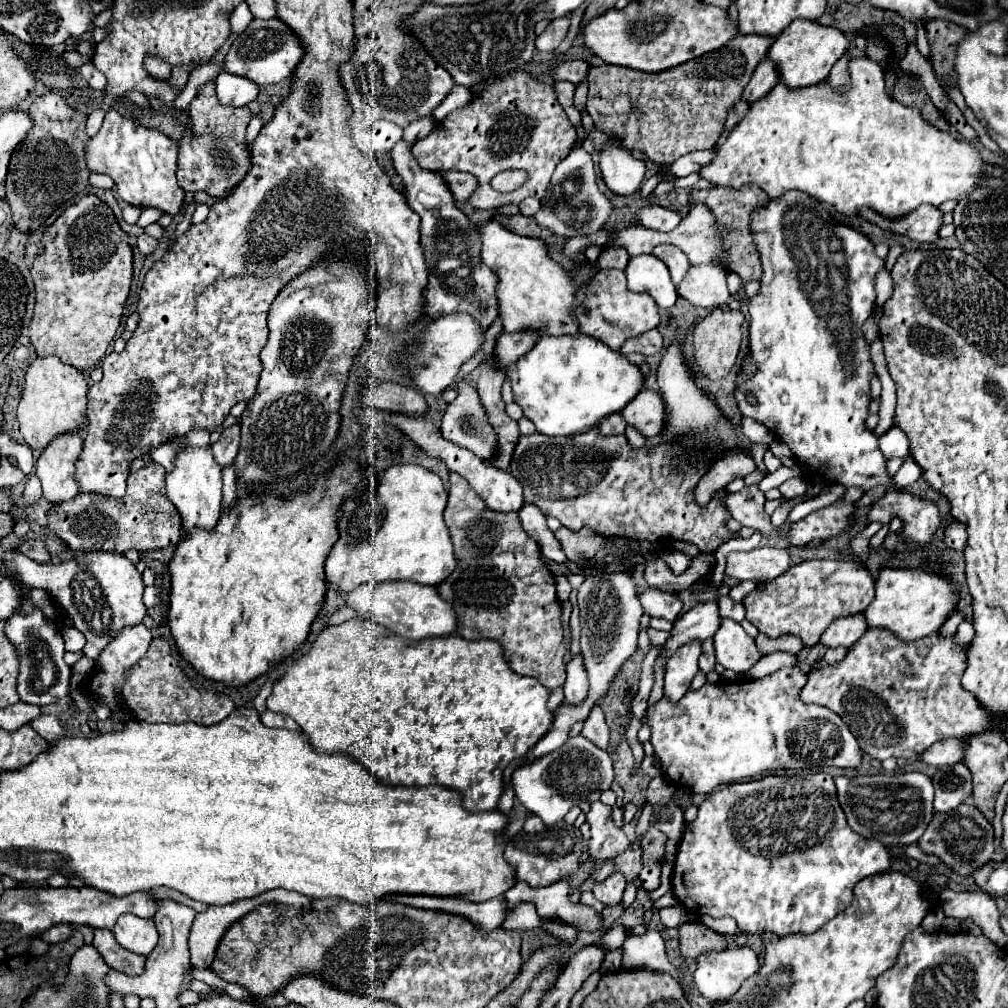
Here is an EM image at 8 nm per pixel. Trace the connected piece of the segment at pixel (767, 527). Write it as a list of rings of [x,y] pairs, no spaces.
[[[757,485],[743,487],[739,493],[723,495],[723,505],[733,519],[737,519],[745,527],[759,529],[763,537],[769,537],[775,535],[777,529],[771,527],[769,517],[763,511],[763,503],[765,503],[765,495],[757,489]]]

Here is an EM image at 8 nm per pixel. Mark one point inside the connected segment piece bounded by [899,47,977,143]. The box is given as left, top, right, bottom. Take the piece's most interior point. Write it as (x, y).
(913, 62)

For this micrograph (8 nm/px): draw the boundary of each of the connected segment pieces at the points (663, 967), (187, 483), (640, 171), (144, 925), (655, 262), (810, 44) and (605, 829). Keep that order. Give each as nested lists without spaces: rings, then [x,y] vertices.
[[[647,929],[643,935],[627,937],[627,941],[623,943],[623,963],[625,965],[647,965],[647,969],[663,971],[677,979],[675,967],[667,961],[661,935],[651,929]]]
[[[185,449],[177,457],[175,469],[167,475],[167,497],[181,515],[181,529],[185,535],[193,529],[213,531],[221,517],[221,469],[215,465],[211,449]]]
[[[609,143],[605,145],[601,153],[601,175],[605,185],[621,197],[633,197],[637,195],[643,179],[645,179],[645,163],[639,159],[633,159],[627,151],[621,147],[609,149]]]
[[[121,915],[113,933],[121,947],[143,957],[147,957],[155,949],[159,939],[155,923],[149,919],[137,919],[135,915]]]
[[[655,255],[631,257],[627,269],[627,287],[635,293],[649,293],[659,307],[673,307],[677,301],[677,291],[669,281],[667,265]]]
[[[797,19],[789,27],[785,27],[785,31],[781,31],[781,35],[773,41],[767,53],[767,59],[777,65],[779,79],[789,89],[803,89],[803,87],[821,83],[829,75],[835,61],[847,51],[847,47],[849,47],[849,41],[839,29]]]
[[[601,801],[591,803],[587,821],[591,825],[589,857],[595,859],[595,863],[605,863],[629,847],[627,835],[611,819],[611,807]]]

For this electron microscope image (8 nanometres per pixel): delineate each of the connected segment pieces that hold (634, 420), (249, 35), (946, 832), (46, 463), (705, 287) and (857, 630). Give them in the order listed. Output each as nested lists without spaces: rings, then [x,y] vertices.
[[[643,389],[625,411],[621,411],[627,425],[633,425],[643,437],[655,437],[661,433],[663,423],[663,403],[661,395],[651,389]]]
[[[277,17],[267,21],[255,19],[243,33],[237,35],[237,39],[233,39],[223,61],[223,71],[247,77],[257,85],[273,85],[291,77],[303,57],[305,45],[287,23],[283,23]]]
[[[967,803],[947,813],[933,813],[931,823],[927,825],[923,837],[917,843],[923,853],[935,855],[941,863],[945,863],[945,867],[949,867],[961,877],[971,877],[977,869],[989,863],[995,853],[995,837],[991,823],[977,811],[977,807]]]
[[[69,431],[51,439],[37,459],[35,473],[49,503],[61,503],[79,493],[75,463],[83,449],[83,431]]]
[[[711,265],[691,267],[685,283],[677,291],[697,307],[721,307],[731,299],[727,289],[727,271]]]
[[[853,615],[833,621],[833,625],[827,627],[827,631],[821,635],[819,643],[825,645],[827,649],[837,649],[837,647],[849,649],[863,635],[865,635],[865,619],[861,619],[861,615]]]

